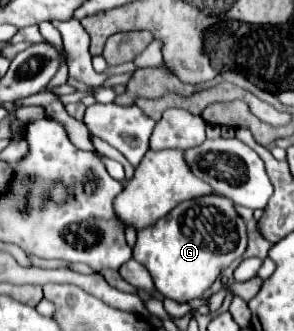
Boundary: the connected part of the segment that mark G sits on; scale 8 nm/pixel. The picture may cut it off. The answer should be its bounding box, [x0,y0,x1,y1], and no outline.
[133,194,247,302]

